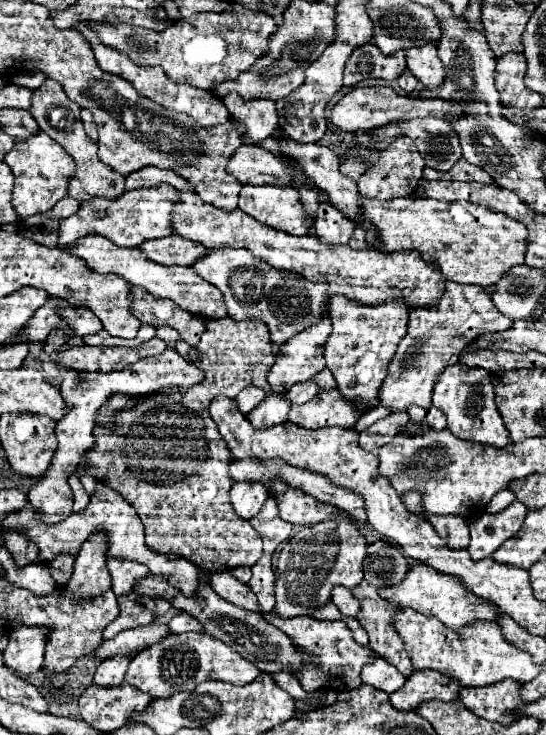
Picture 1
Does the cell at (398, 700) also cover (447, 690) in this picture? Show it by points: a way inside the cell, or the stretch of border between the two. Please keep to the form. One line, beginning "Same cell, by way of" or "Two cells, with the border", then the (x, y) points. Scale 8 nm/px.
Same cell, by way of (421, 695)

